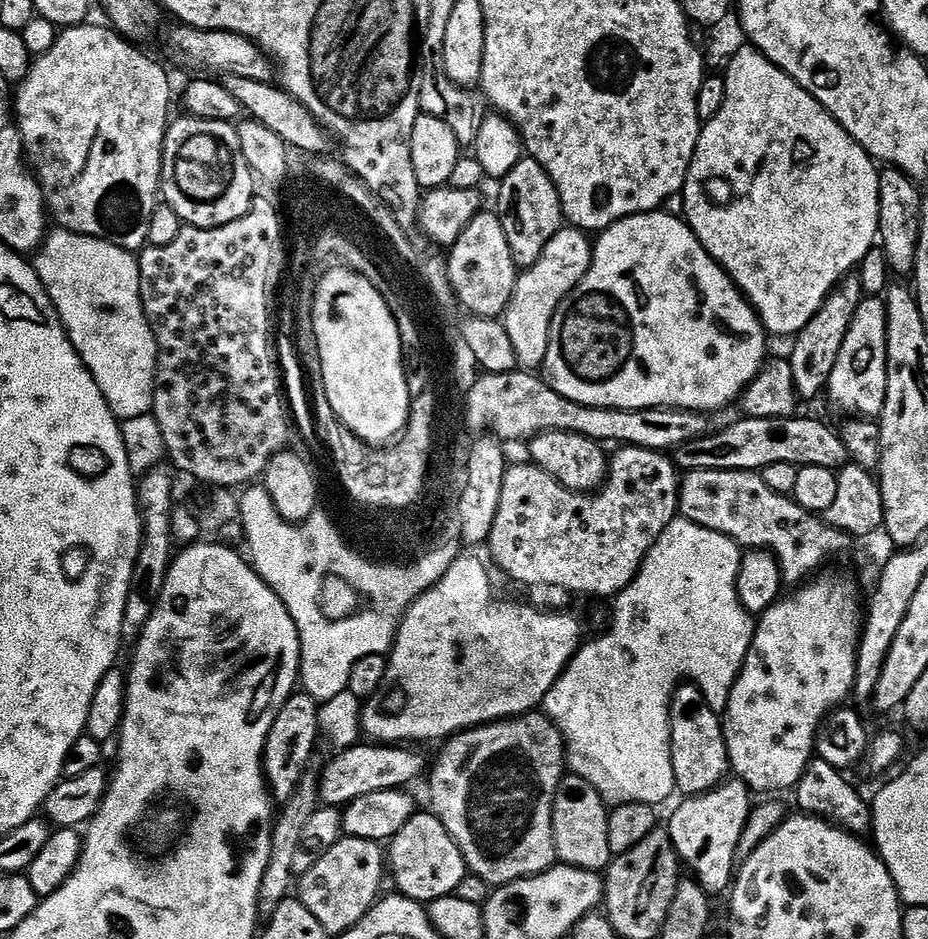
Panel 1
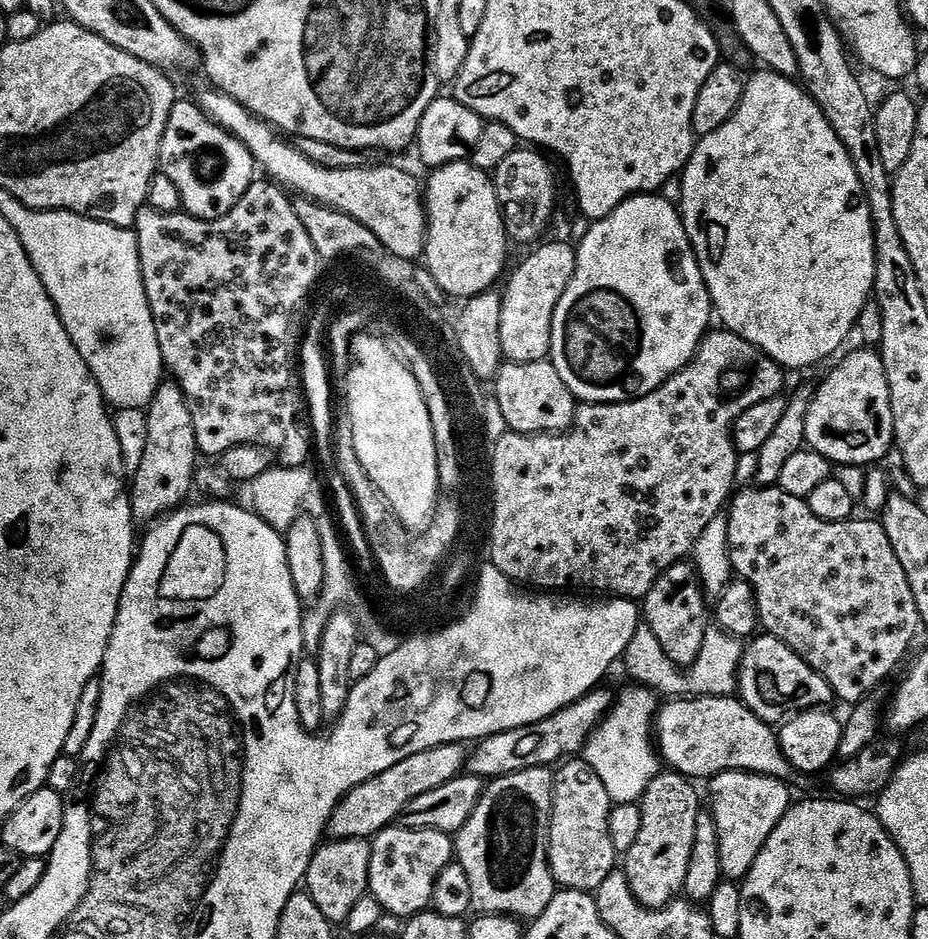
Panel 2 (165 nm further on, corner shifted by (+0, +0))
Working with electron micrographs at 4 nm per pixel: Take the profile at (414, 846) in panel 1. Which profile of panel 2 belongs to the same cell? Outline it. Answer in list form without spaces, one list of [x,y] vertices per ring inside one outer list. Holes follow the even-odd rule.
[[[403,826],[383,828],[371,837],[370,878],[368,891],[387,915],[397,918],[417,916],[431,905],[438,874],[454,860],[454,840],[436,828],[412,829]]]

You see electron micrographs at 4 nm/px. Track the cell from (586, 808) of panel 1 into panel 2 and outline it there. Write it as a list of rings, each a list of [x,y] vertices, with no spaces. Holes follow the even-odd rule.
[[[572,758],[561,763],[555,769],[552,781],[552,825],[548,839],[548,861],[552,867],[552,876],[561,889],[573,888],[579,892],[595,893],[602,882],[618,864],[618,854],[614,850],[614,842],[610,842],[610,814],[613,810],[610,794],[606,794],[606,786],[602,786],[602,778],[594,774],[594,770],[583,758]]]

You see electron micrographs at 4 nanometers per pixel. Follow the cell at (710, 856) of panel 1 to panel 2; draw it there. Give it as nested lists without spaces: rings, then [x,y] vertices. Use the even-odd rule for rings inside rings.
[[[723,772],[712,777],[710,787],[710,811],[714,826],[718,826],[718,855],[722,858],[724,880],[743,882],[746,874],[750,874],[750,866],[754,866],[754,858],[762,854],[766,838],[774,834],[774,826],[782,822],[794,797],[788,793],[791,792],[789,785],[783,780],[757,772]]]

